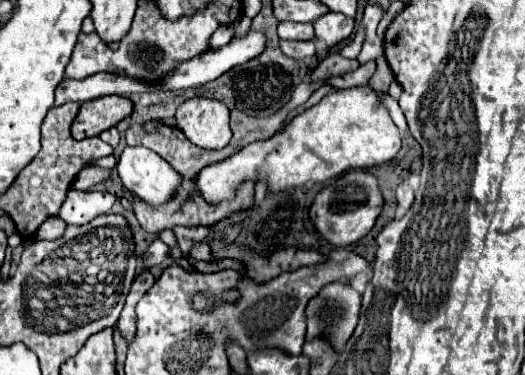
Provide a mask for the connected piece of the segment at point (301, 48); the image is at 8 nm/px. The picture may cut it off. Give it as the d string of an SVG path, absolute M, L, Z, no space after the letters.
M280 41L280 49L288 57L312 57L314 55L312 41Z

